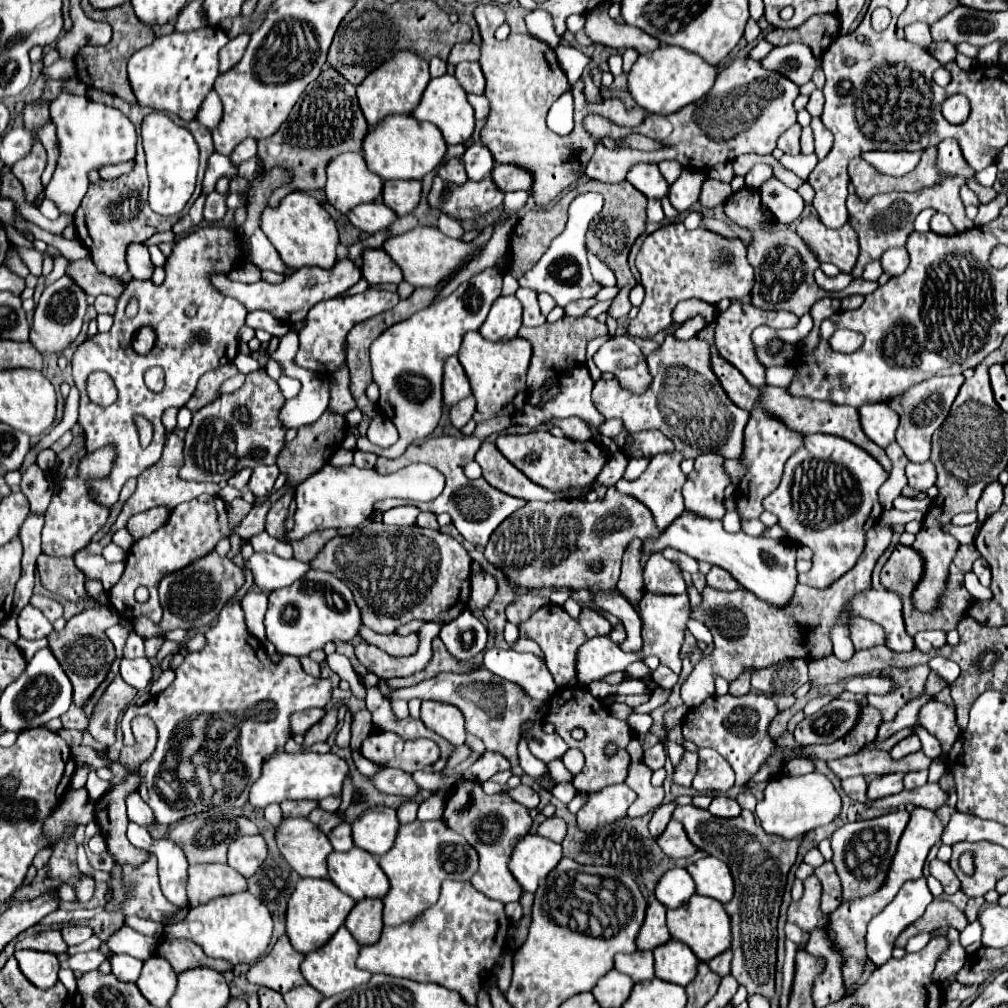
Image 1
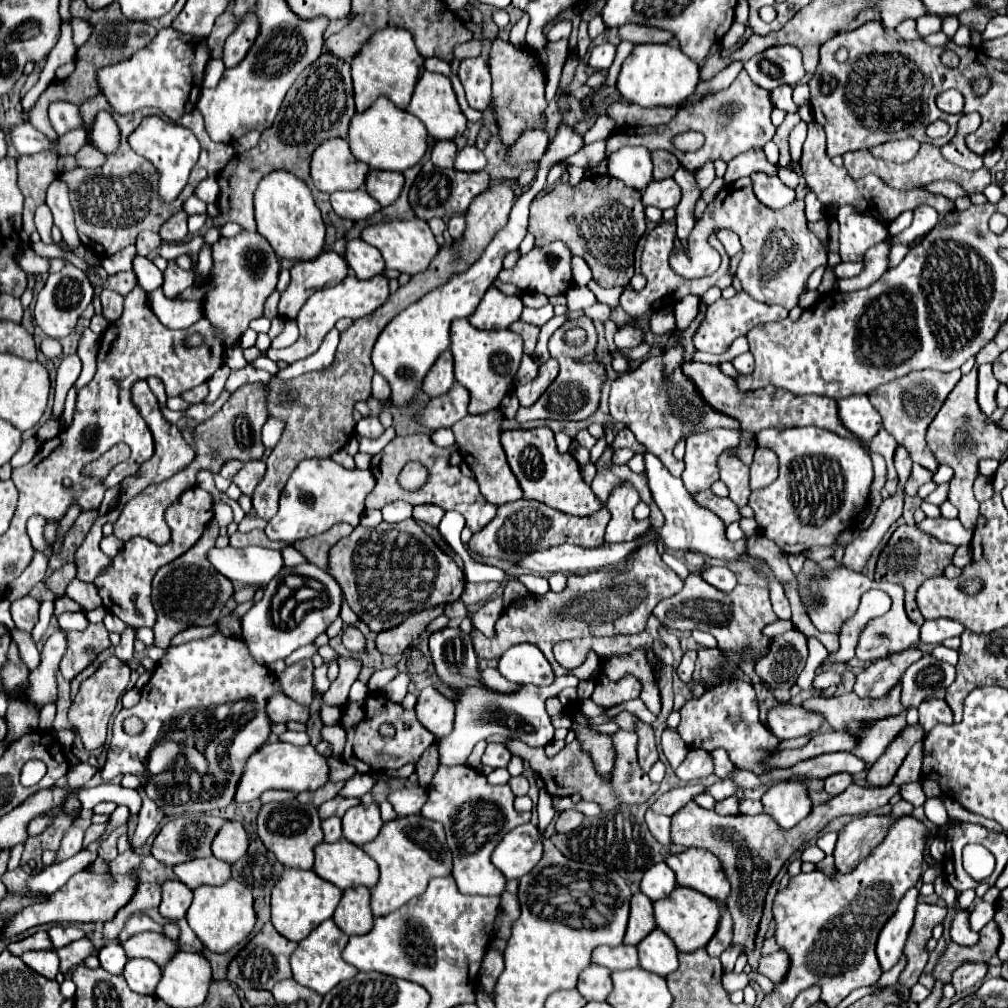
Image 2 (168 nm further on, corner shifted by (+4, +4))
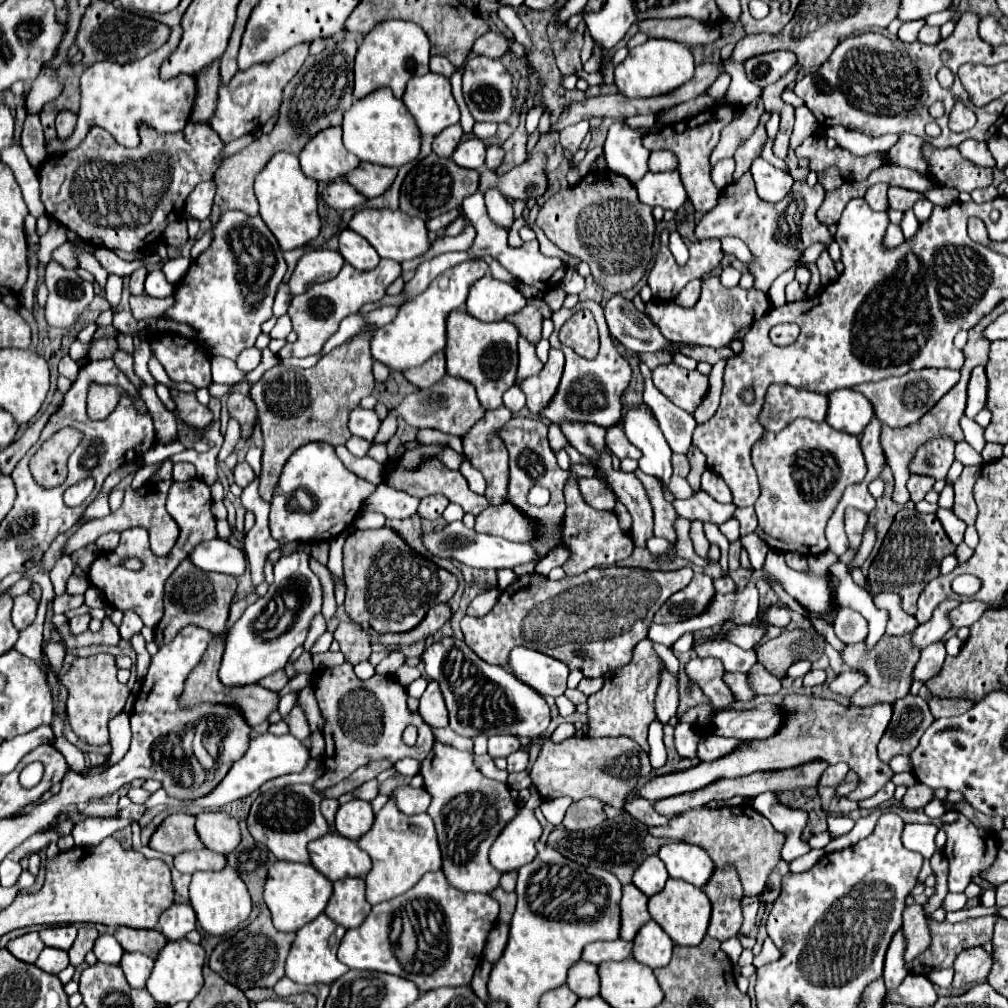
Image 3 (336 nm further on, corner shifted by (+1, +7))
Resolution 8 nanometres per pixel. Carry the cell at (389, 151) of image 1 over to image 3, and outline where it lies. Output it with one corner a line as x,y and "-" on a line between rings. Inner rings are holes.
379,88
369,96
355,100
353,106
343,116
343,144
355,154
359,160
381,164
381,166
403,166
417,158
421,150
421,134
419,128
409,116
409,110
401,100
389,92
389,88

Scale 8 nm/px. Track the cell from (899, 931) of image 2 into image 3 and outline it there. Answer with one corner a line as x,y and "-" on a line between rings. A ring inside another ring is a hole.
901,930
893,936
891,940
891,946
887,950
887,956
885,956
885,984
887,984
887,990
893,990
901,984
901,980
905,980
907,976
907,970
905,970
905,962
903,962
903,950
905,950
905,940
903,940
903,934

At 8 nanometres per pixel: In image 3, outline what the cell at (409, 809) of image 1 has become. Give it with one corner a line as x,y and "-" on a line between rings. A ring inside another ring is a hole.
401,786
401,788
393,790
391,796
397,800
397,806
403,814
427,812
427,808
431,804
431,796
429,796
429,792
425,792
425,788

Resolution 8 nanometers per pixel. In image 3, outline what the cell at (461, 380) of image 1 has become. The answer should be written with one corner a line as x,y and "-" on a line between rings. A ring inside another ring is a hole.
437,352
431,356
429,362
403,372
403,376
417,388
429,388
429,386
437,384
445,374
447,374
447,370
445,370
445,354
443,352

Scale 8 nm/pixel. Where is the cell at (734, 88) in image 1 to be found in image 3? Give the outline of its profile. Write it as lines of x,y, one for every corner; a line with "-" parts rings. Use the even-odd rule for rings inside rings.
715,106
713,110
707,110
703,114
697,114
693,118
689,118
687,122
679,122
679,124
667,124
665,128
657,130
655,134
649,134
643,138
643,146
653,152
653,150
671,150
677,156
677,170
681,174
683,186
689,194
689,200
693,204
695,210
699,212
709,212
713,210
713,206
717,204
719,198
719,190
715,188
715,184
711,182
711,166
709,166
709,156
713,152
713,148
719,142
719,132
723,126
727,126
731,122
731,118
737,118
741,114
739,108
731,108
731,106

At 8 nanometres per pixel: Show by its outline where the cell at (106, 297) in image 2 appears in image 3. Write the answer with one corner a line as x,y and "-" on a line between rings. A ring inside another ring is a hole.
117,310
117,312
113,314
113,326
115,326
121,334
135,334
135,330
137,330
137,320
133,318
131,312

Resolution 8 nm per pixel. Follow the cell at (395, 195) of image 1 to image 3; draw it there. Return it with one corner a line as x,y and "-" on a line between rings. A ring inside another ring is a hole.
359,164
345,180
357,190
363,192
365,198
375,198
381,196
395,180
397,168
385,168
377,164

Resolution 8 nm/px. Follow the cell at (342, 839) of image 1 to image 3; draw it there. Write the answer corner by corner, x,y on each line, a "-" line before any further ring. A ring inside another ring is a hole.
323,798
321,802
321,814
325,816
325,820
333,826
333,820
335,820
335,812
339,808
339,802
335,798

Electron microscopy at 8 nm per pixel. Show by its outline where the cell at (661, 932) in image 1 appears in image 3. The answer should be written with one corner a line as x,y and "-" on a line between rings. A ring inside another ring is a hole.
633,884
623,886
623,896
621,896
621,930
619,938
623,940
633,940
637,930
651,920
647,912
647,896
639,890
633,888

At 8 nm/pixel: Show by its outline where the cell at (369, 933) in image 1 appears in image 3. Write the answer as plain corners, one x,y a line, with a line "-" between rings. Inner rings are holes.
345,878
333,882
333,894
325,908
325,914
343,928
357,928
371,912
371,904
365,900
363,878

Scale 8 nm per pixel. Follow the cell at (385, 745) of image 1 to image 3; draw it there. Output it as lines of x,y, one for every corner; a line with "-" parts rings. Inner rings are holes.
345,662
341,666
323,668
319,676
315,672
313,688
325,720
323,738
327,744
323,756
323,776
317,778
313,784
317,792
323,792
325,788
345,780
349,774
353,774
359,766
365,766
369,760
385,758
395,764
403,756
411,756
421,762
433,748
435,738
431,726
427,726
419,714
413,716
407,710
407,692
395,676
375,674
369,680
359,680
353,672
353,666
-
409,724
415,724
419,732
415,746
405,746
401,740
401,734

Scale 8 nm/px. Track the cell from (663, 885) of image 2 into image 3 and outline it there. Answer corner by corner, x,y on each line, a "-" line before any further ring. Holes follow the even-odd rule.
649,856
649,858
645,858
637,866
637,872
633,874
633,884
645,896
653,896
655,892
661,892
663,890
667,878
669,878
669,874
665,870
665,864
657,856

